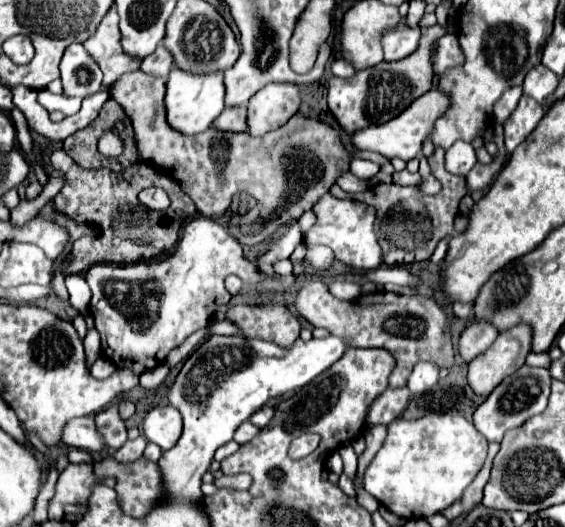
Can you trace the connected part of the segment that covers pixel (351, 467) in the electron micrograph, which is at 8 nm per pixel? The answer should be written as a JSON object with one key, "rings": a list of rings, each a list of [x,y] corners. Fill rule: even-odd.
{"rings":[[[342,444],[336,452],[344,460],[344,474],[348,474],[350,478],[354,478],[356,476],[356,468],[358,468],[358,456],[356,456],[354,448],[350,444]]]}

